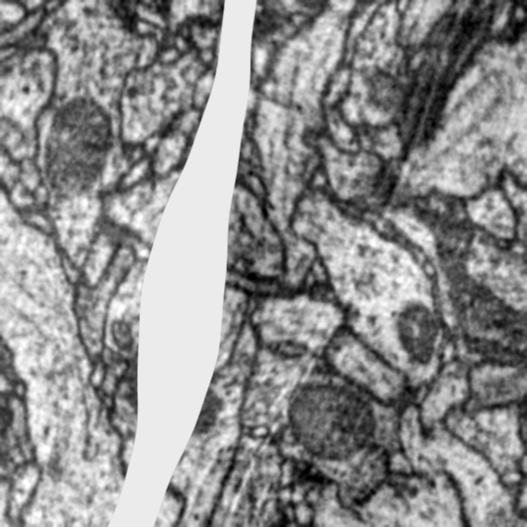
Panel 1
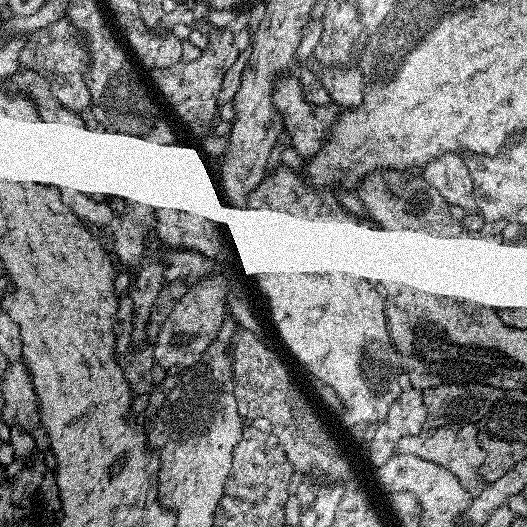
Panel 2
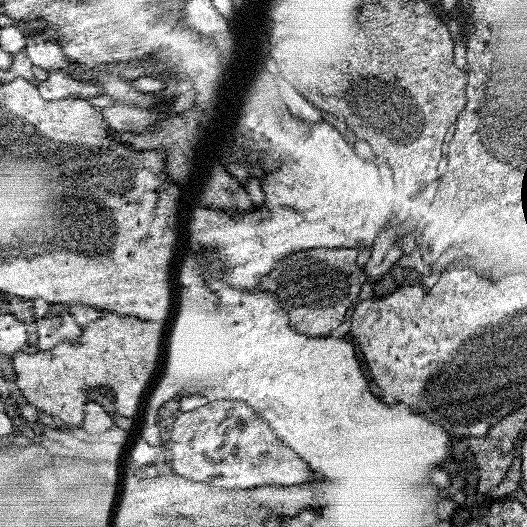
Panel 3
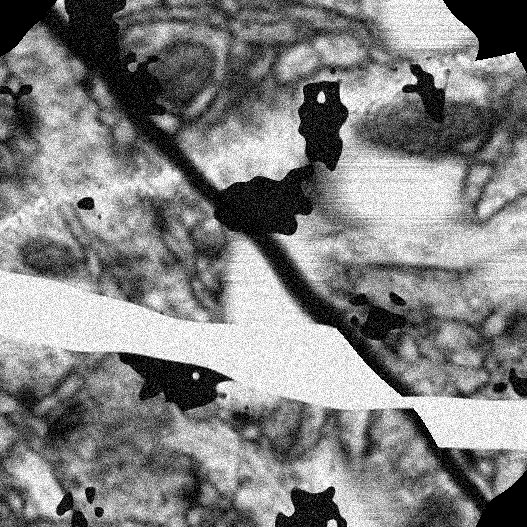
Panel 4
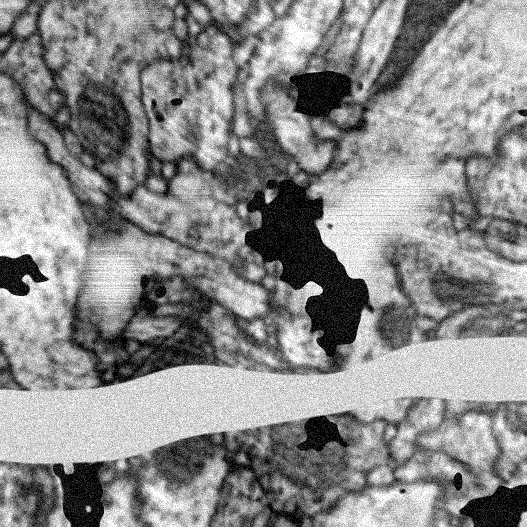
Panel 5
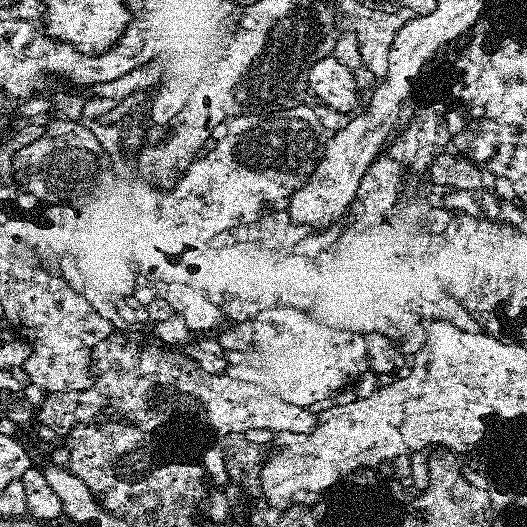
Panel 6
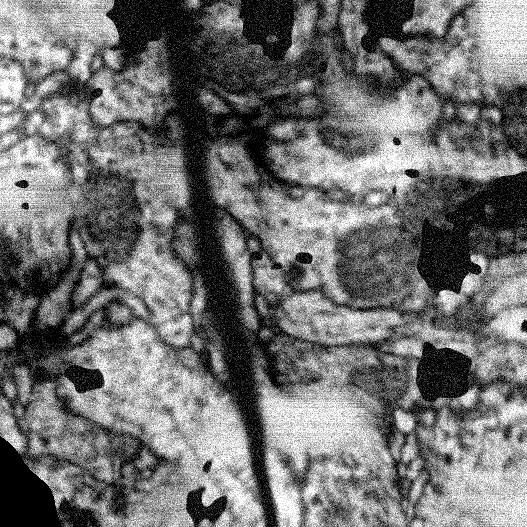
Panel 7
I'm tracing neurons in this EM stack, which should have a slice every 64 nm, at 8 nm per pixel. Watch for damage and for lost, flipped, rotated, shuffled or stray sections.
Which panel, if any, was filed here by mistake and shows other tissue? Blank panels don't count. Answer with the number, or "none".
3

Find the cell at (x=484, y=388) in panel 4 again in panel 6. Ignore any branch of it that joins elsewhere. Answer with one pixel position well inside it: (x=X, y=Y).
(x=509, y=211)

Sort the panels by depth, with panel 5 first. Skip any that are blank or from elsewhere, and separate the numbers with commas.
5, 2, 1, 7, 6, 4

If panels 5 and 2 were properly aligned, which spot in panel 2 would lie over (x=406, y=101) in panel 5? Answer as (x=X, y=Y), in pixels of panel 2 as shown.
(x=400, y=87)

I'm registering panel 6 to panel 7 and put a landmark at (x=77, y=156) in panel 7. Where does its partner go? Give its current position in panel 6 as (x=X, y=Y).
(x=109, y=418)

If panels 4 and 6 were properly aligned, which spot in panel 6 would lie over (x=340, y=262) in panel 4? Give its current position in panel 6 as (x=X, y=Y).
(x=335, y=205)

